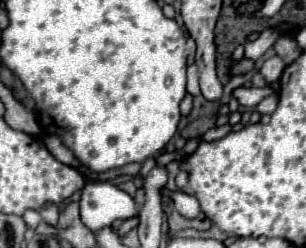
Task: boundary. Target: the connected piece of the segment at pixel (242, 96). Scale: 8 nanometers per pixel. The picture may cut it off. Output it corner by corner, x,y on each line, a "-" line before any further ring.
239,86
239,88
235,88
233,90
233,98
237,98
237,102
241,104
241,106
245,106
245,108
253,108
253,106
257,106
265,96
269,96
269,94
275,94
273,90
269,90
269,88
255,88
255,86
249,86
249,88
245,88
245,86

